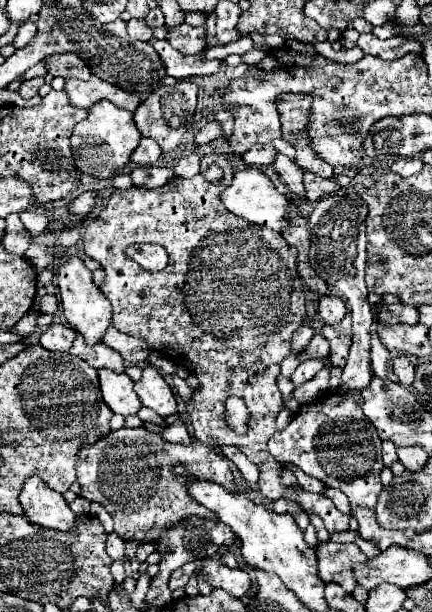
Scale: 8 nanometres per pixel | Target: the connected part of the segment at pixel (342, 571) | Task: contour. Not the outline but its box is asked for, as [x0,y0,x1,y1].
[316,543,368,593]

